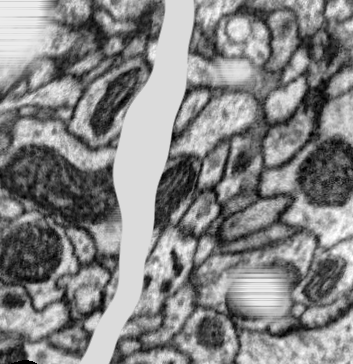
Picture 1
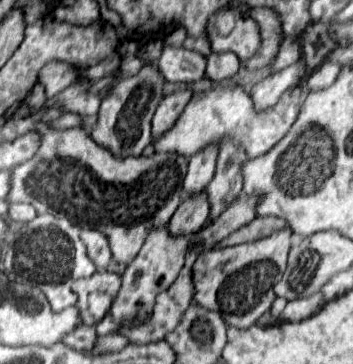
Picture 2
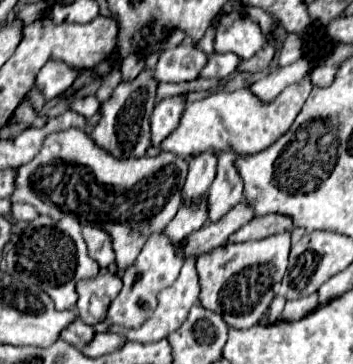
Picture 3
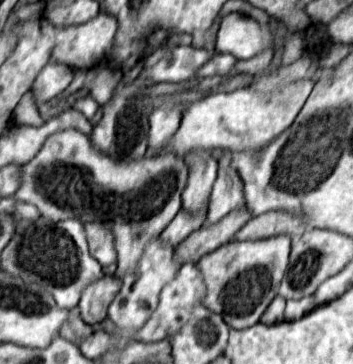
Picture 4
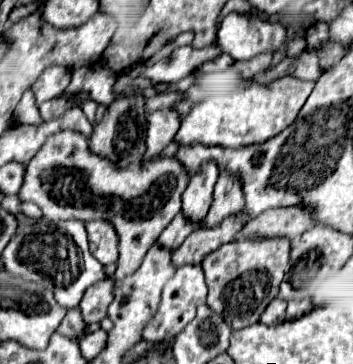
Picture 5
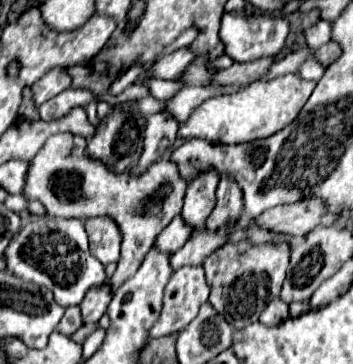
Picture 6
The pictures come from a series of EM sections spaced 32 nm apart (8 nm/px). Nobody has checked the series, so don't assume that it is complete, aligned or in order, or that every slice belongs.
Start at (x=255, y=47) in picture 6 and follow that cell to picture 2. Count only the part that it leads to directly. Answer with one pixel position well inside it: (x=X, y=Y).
(x=244, y=41)

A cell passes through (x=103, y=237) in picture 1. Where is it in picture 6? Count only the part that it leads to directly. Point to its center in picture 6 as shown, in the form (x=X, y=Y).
(x=70, y=185)

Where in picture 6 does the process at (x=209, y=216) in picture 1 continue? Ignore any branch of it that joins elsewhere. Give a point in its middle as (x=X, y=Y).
(x=175, y=235)

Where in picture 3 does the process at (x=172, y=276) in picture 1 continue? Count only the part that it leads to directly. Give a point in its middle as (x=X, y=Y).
(x=159, y=264)

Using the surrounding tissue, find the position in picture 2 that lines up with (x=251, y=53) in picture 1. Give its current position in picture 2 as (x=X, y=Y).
(x=237, y=48)

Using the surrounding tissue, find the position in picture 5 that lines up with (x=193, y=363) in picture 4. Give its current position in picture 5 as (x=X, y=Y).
(x=193, y=363)

